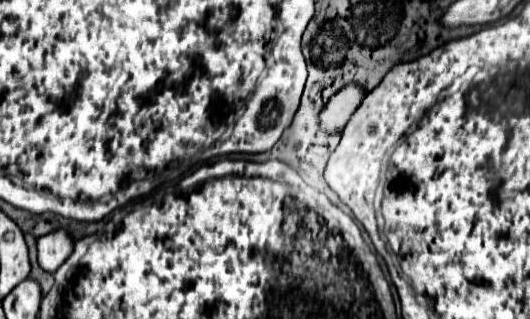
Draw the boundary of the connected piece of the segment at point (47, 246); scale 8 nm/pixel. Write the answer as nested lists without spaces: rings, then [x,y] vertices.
[[[55,229],[53,233],[47,233],[37,239],[39,249],[39,265],[53,273],[59,265],[65,263],[69,253],[73,253],[73,237],[65,233],[65,229]]]

